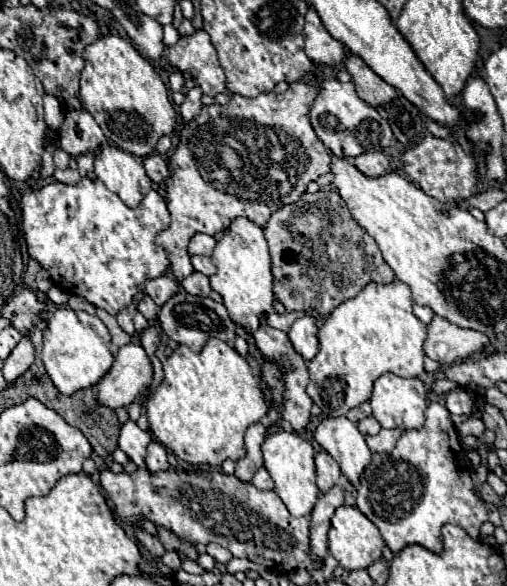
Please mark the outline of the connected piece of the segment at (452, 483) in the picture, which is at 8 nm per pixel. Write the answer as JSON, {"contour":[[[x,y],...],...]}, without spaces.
{"contour":[[[432,401],[426,409],[426,423],[418,431],[404,431],[398,439],[392,453],[374,453],[372,463],[364,469],[360,487],[358,487],[358,503],[356,507],[380,529],[388,549],[392,553],[400,553],[408,545],[420,545],[432,553],[442,553],[442,527],[446,523],[462,527],[474,541],[480,541],[480,525],[486,521],[486,507],[482,499],[474,493],[474,485],[470,473],[460,465],[460,443],[458,433],[450,421],[448,409]]]}

